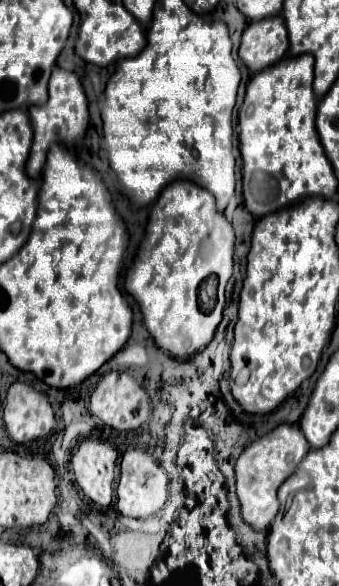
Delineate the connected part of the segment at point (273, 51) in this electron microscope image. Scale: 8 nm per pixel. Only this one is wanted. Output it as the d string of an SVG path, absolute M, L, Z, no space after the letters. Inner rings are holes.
M267 17L261 21L249 23L243 33L243 41L239 47L239 57L251 73L259 73L277 61L289 49L287 27L281 17Z

